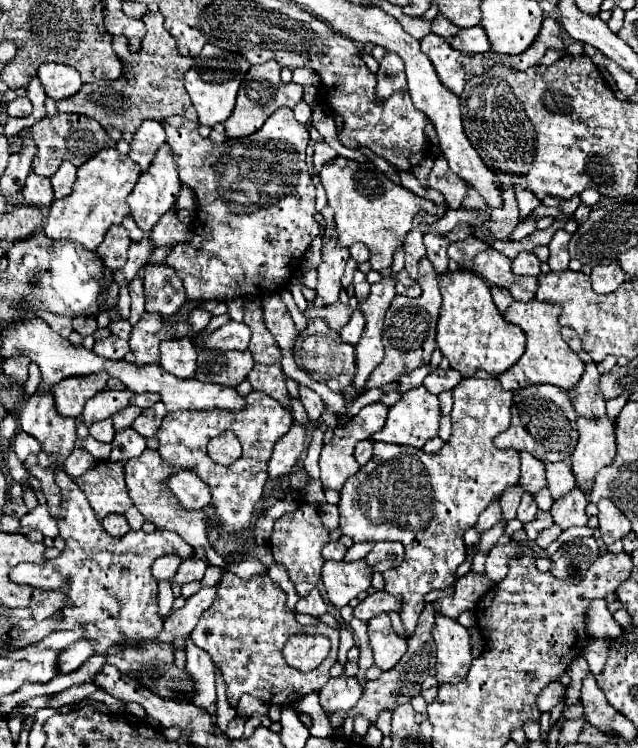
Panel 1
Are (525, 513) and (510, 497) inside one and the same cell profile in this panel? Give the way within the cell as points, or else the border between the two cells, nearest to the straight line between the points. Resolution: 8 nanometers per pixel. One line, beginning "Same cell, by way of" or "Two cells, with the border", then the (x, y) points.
Two cells, with the border (516, 518), (516, 512), (518, 506), (520, 505), (520, 500), (524, 492)

